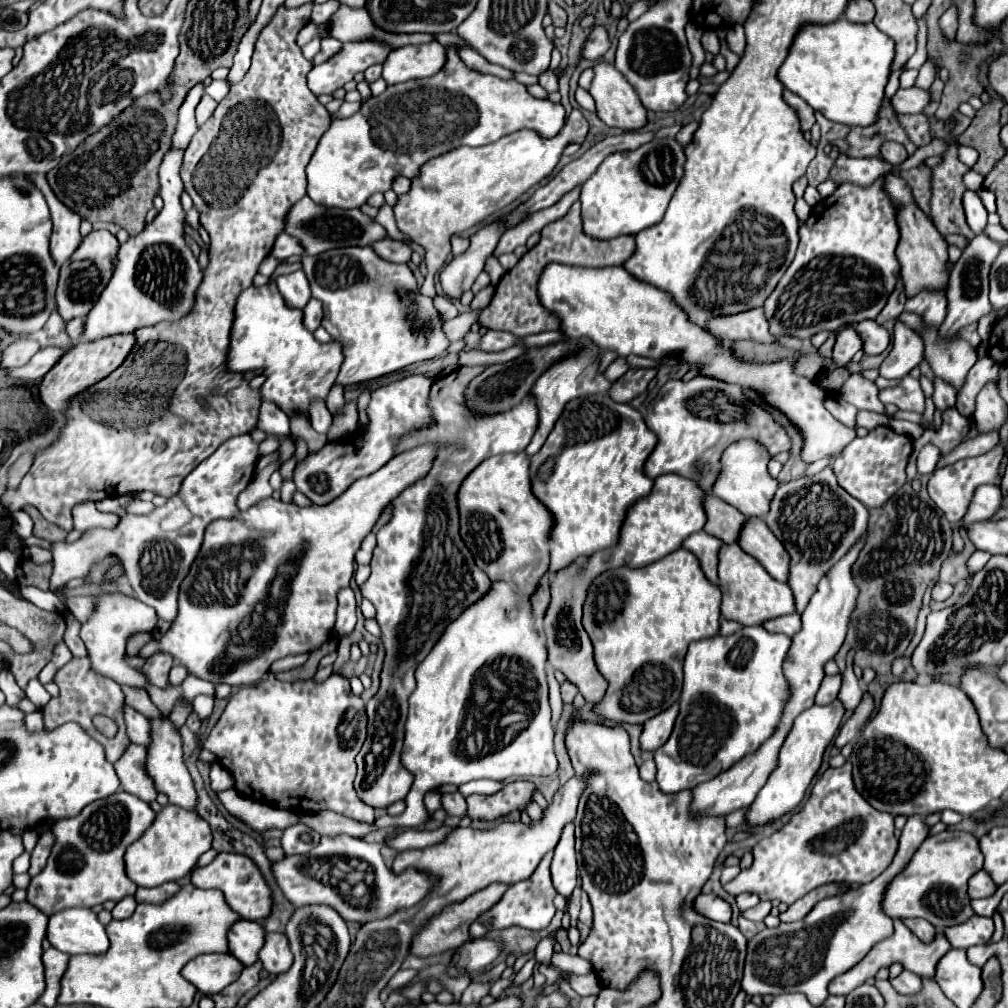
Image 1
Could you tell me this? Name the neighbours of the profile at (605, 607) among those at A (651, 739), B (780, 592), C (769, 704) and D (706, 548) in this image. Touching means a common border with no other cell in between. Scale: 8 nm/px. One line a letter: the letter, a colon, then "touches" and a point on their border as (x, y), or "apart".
A: touches (660, 712)
B: touches (721, 600)
C: touches (684, 658)
D: touches (700, 565)

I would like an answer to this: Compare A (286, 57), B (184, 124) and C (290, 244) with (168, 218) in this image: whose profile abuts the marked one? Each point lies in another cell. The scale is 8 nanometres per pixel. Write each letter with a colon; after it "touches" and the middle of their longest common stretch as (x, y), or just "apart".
A: touches (183, 315)
B: touches (176, 149)
C: apart

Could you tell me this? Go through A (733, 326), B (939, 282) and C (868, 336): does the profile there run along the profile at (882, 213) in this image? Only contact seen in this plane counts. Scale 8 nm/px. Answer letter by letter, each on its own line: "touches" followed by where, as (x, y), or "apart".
A: touches (768, 324)
B: touches (897, 223)
C: touches (858, 321)

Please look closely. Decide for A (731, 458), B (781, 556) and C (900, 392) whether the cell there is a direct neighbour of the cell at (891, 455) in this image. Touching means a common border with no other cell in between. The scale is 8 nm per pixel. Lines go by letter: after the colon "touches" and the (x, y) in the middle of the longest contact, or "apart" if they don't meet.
A: apart
B: apart
C: apart

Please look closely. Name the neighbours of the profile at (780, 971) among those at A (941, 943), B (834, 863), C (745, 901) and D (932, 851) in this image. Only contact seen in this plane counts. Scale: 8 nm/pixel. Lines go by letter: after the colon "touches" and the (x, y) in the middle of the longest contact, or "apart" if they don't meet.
A: touches (861, 959)
B: touches (885, 869)
C: apart
D: touches (896, 875)

